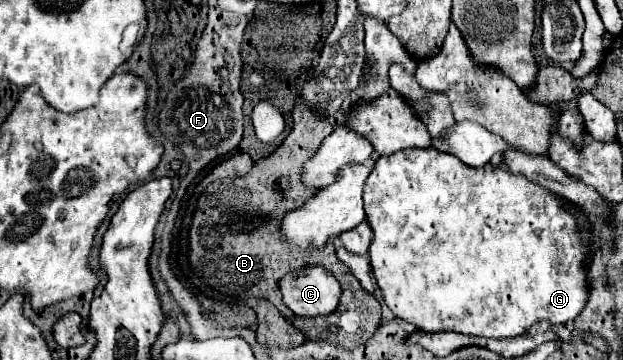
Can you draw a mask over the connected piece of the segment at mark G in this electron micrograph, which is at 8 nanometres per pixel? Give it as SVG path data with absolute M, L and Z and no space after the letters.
M434 147L402 149L394 155L386 155L376 161L364 185L364 211L366 211L366 221L374 233L368 251L370 251L374 279L382 293L382 299L396 317L416 325L422 331L432 331L432 333L456 331L456 333L480 335L480 337L518 337L526 331L526 327L542 319L548 319L552 323L570 323L578 317L578 313L586 305L588 299L586 269L582 267L586 249L582 249L582 243L576 235L576 219L562 209L562 199L558 199L558 195L546 191L542 185L530 183L526 177L512 175L502 167L490 167L490 165L486 165L484 169L472 169L466 167L466 163L462 163L458 157L450 153L446 155L444 151L438 151Z

